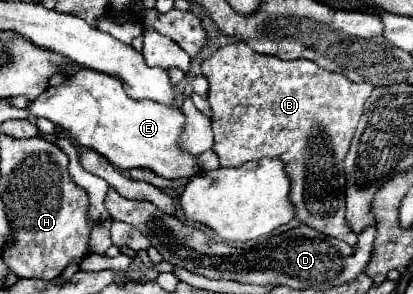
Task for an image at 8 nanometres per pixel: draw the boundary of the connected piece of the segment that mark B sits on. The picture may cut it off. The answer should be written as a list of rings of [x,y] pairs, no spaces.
[[[244,41],[218,47],[208,59],[204,59],[202,75],[210,83],[206,99],[212,109],[212,151],[216,153],[220,167],[236,167],[246,159],[280,159],[286,175],[290,177],[290,203],[294,207],[294,217],[324,235],[356,245],[356,235],[352,235],[344,219],[344,157],[354,137],[358,119],[362,117],[364,103],[374,87],[370,83],[352,83],[344,75],[326,71],[308,59],[286,61],[276,55],[256,53]]]

